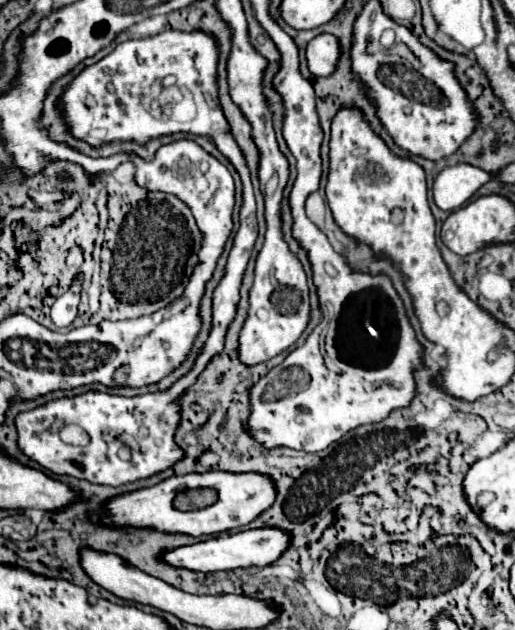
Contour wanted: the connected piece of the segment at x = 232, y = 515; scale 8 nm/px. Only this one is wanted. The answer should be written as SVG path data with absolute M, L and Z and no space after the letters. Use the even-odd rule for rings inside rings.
M214 470L204 474L184 474L166 478L156 486L120 494L120 498L112 498L112 502L108 502L108 518L104 518L104 522L116 522L116 526L140 526L140 528L148 526L160 532L180 532L190 536L220 534L250 524L254 518L258 518L264 510L268 510L274 504L276 494L278 494L276 482L270 476L258 472L234 474L234 472ZM188 488L214 488L218 490L218 502L204 510L180 512L172 506L172 502L178 492Z

